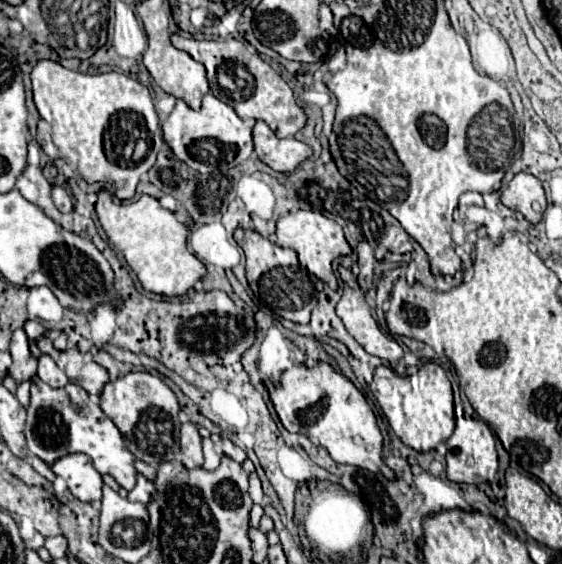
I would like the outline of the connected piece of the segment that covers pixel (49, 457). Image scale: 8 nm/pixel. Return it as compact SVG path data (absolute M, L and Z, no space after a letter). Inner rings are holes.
M32 377L30 405L26 407L26 425L22 433L26 437L28 449L48 465L70 453L84 453L92 459L94 467L102 475L112 475L126 491L136 485L138 471L134 467L134 455L126 447L122 433L104 415L100 405L90 401L90 395L76 383L68 383L62 389L52 389L38 377Z

